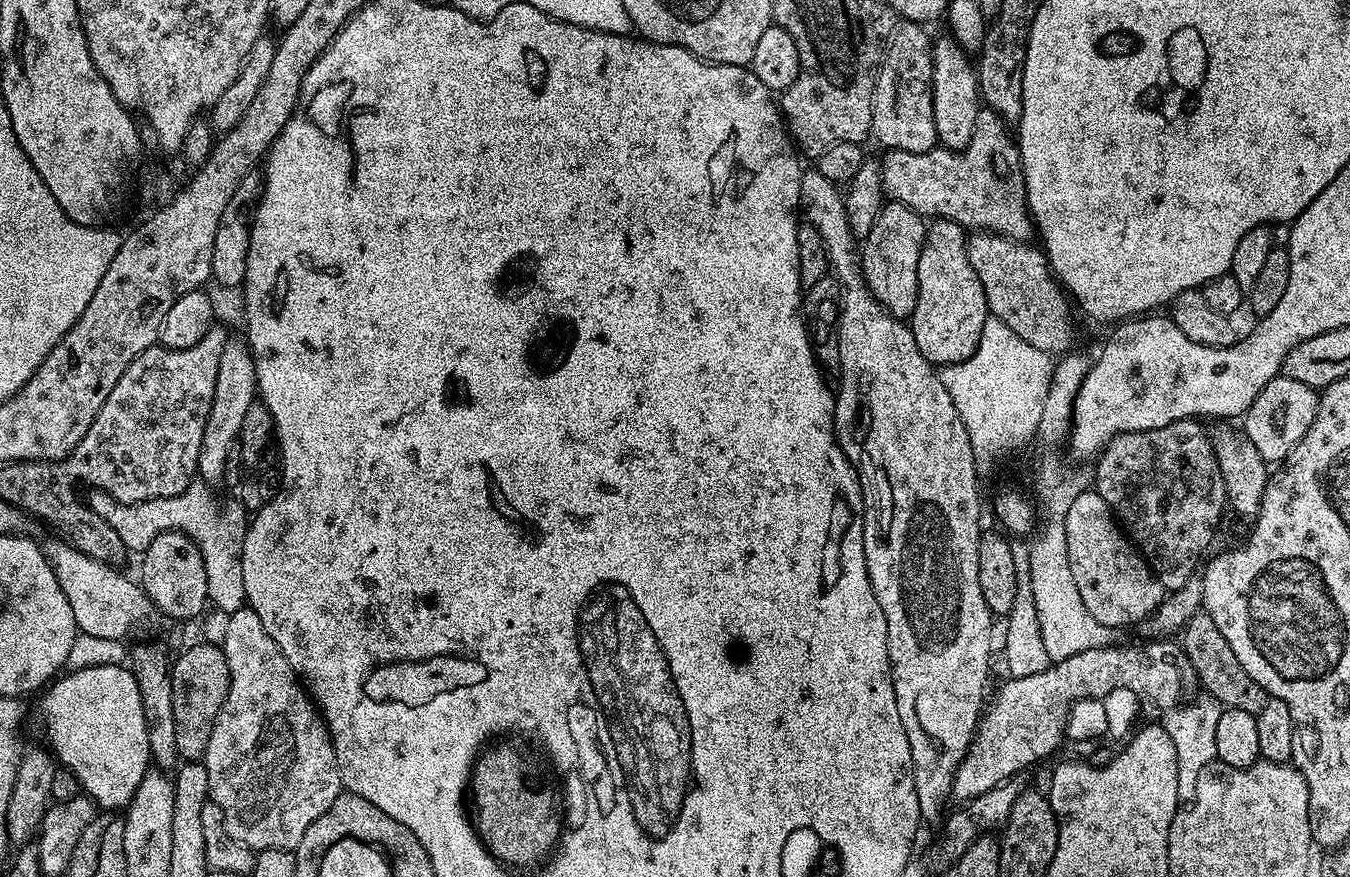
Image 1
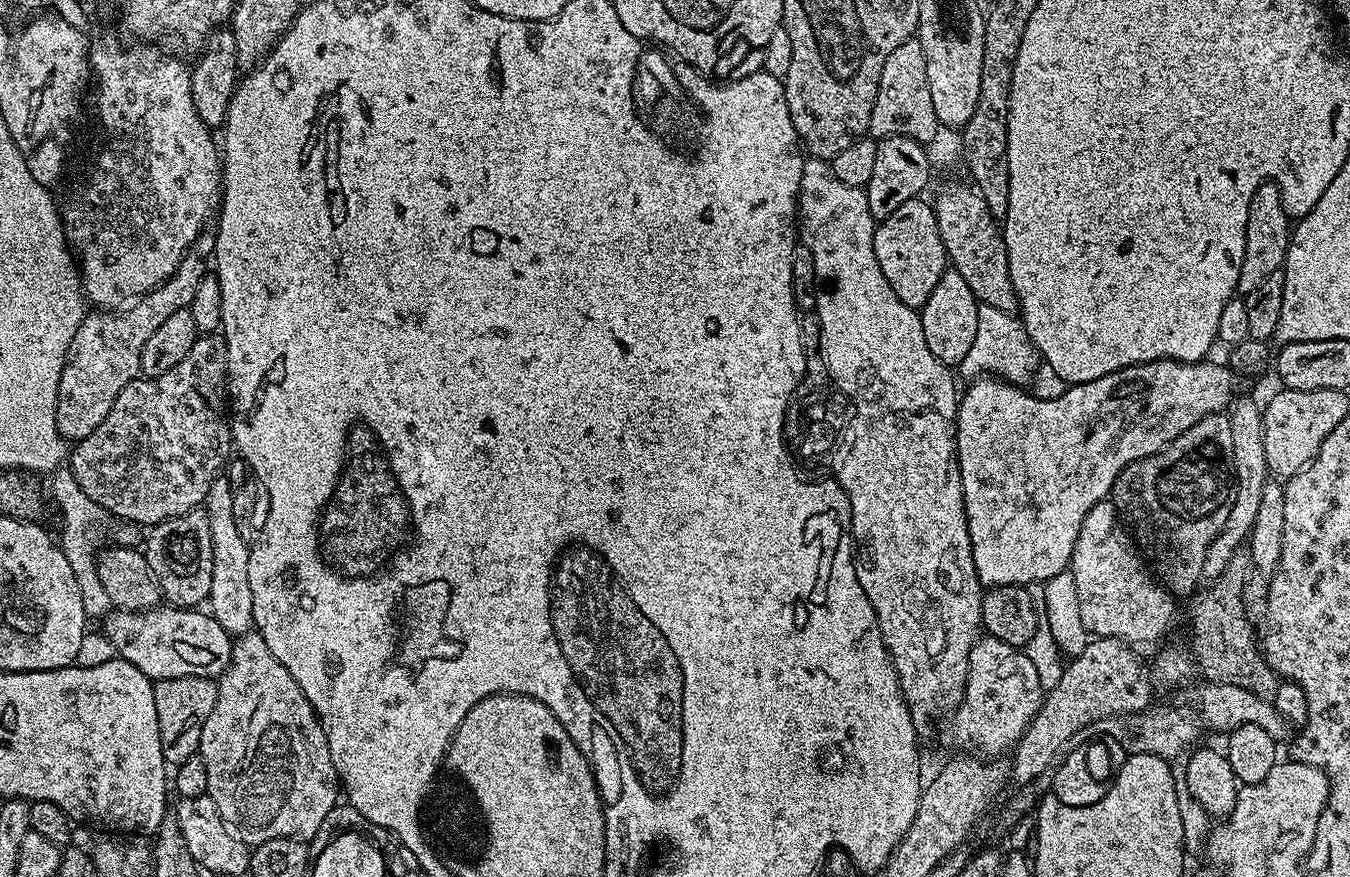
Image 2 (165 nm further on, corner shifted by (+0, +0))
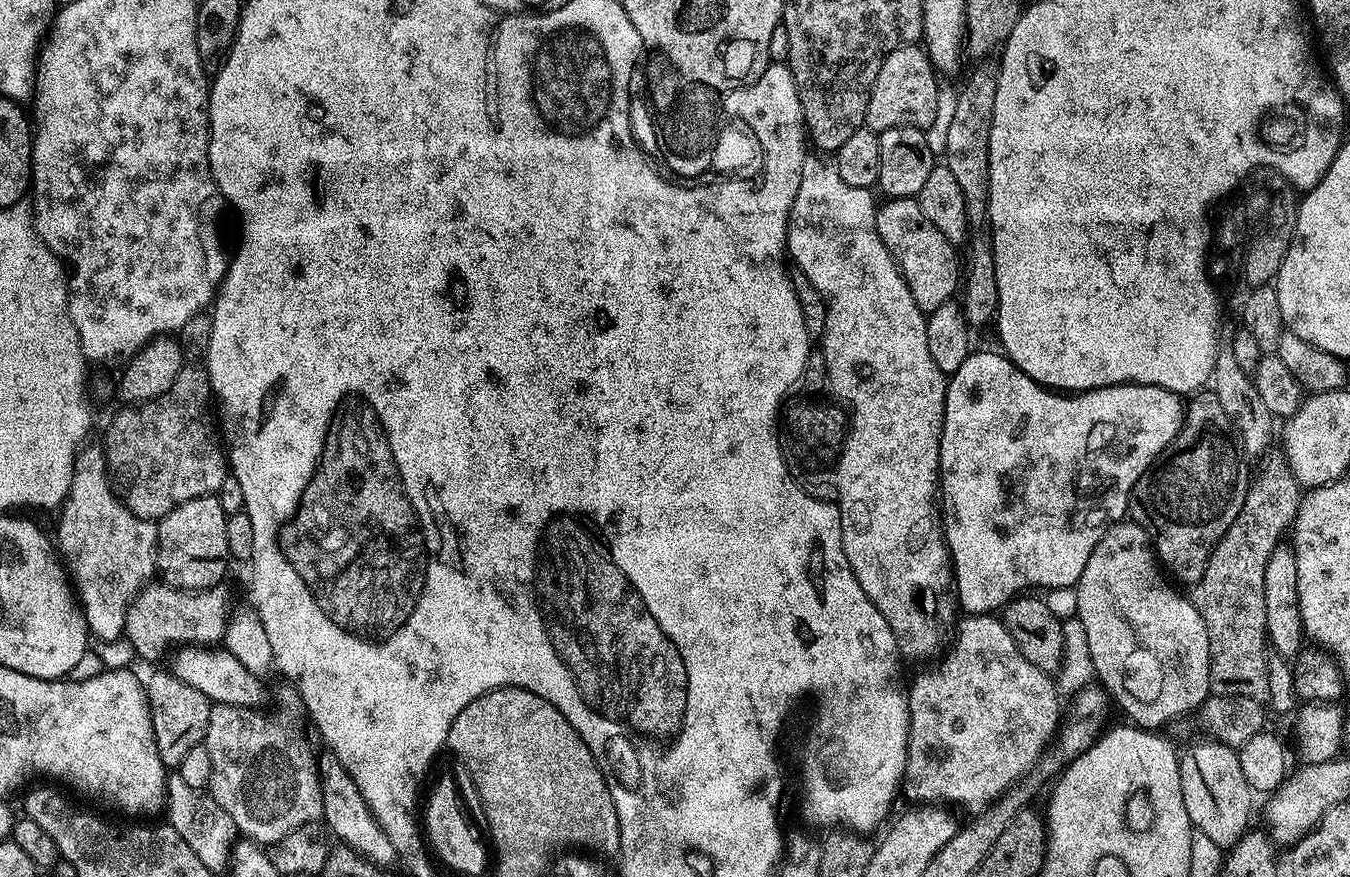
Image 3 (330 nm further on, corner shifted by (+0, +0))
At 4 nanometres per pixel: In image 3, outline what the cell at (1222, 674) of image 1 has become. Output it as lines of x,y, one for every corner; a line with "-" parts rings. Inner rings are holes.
1284,454
1263,457
1264,465
1260,473
1251,477
1248,493
1244,499
1238,518
1226,530
1226,534
1214,546
1210,558
1206,562
1206,574
1191,585
1190,599
1192,605
1202,614
1206,622
1206,634
1210,638
1210,674
1212,675
1212,692
1218,696
1250,696
1260,698
1268,691
1268,660
1270,657
1270,641
1266,624
1266,582
1267,563
1276,548
1281,547
1280,540
1295,525
1302,501
1302,485
1296,479
1295,473

